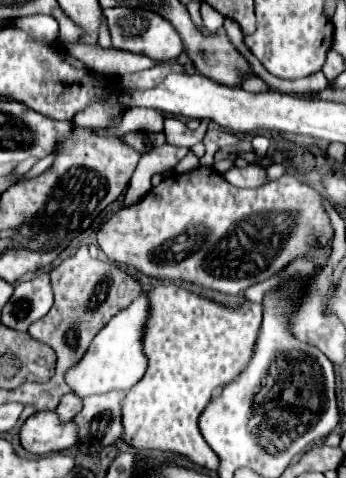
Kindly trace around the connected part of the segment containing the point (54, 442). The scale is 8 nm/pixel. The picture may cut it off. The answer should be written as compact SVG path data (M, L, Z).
M52 411L34 413L20 429L20 443L34 455L60 453L78 443L76 425L72 421L60 421Z

